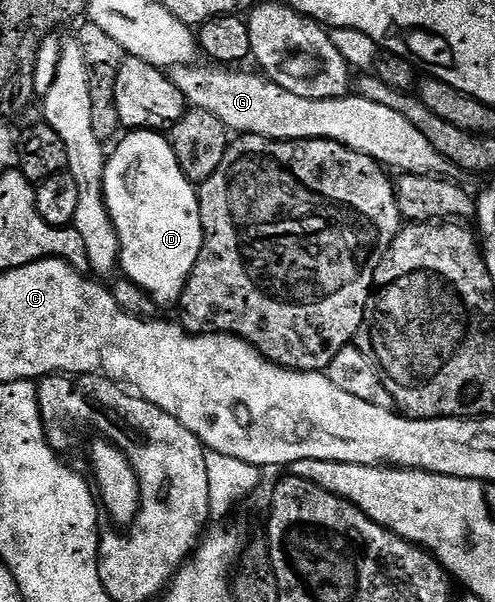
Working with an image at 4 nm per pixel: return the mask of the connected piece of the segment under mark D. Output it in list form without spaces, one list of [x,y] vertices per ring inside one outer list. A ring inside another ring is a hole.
[[[151,129],[129,131],[124,136],[116,142],[117,150],[108,154],[104,179],[105,206],[121,240],[119,269],[125,272],[124,280],[137,284],[158,307],[176,306],[205,242],[199,189],[181,169],[168,136]]]

